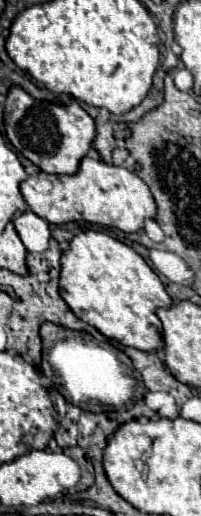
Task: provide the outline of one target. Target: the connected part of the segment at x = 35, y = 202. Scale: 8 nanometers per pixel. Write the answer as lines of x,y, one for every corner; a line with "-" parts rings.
90,156
82,158
78,172
72,176
54,176
46,172
28,176
20,182
20,192
28,208
50,224
74,222
80,214
82,220
90,224
110,226
122,232
138,232
146,218
156,216
156,202
148,186
134,172
122,166
110,166

